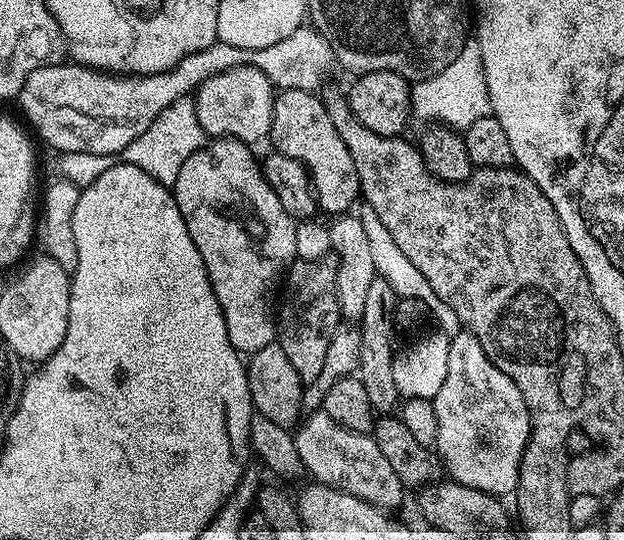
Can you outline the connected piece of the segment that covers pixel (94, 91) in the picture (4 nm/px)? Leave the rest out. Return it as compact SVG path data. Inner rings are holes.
M304 26L293 30L289 38L281 38L281 42L273 42L273 46L264 48L238 48L216 42L205 50L181 58L181 62L169 71L152 76L112 74L74 62L44 64L25 78L17 103L35 127L34 135L39 135L49 147L56 148L56 153L80 152L111 158L114 152L121 154L137 134L145 134L153 118L157 118L165 106L182 96L191 96L196 88L213 78L213 74L242 64L252 64L261 70L276 89L315 92L324 87L323 79L330 74L331 67L336 67L337 61L323 35L314 27Z

